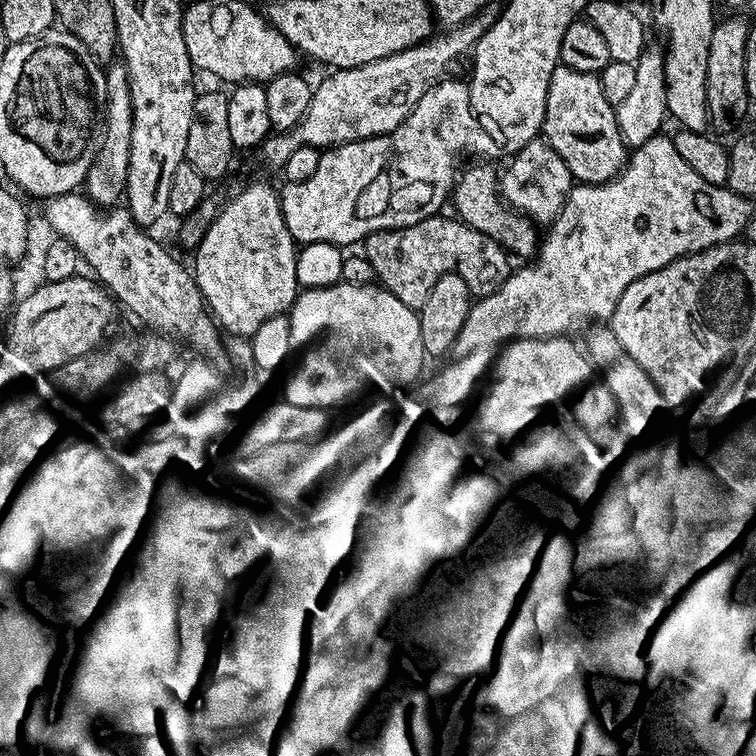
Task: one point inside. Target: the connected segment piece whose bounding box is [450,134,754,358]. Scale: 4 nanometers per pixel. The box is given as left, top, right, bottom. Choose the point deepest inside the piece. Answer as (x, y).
(607, 235)

